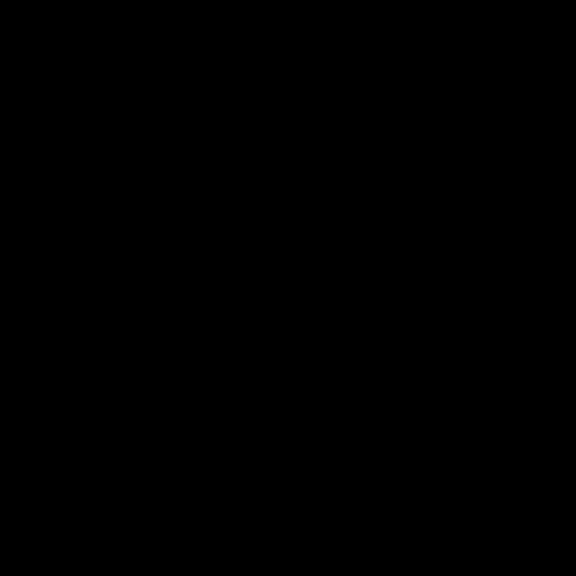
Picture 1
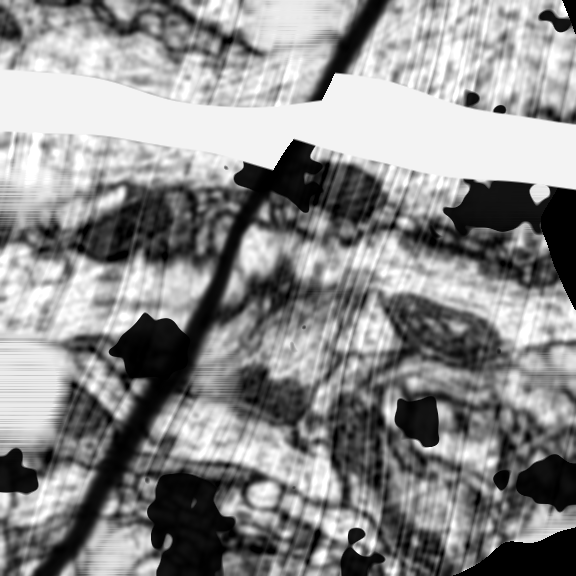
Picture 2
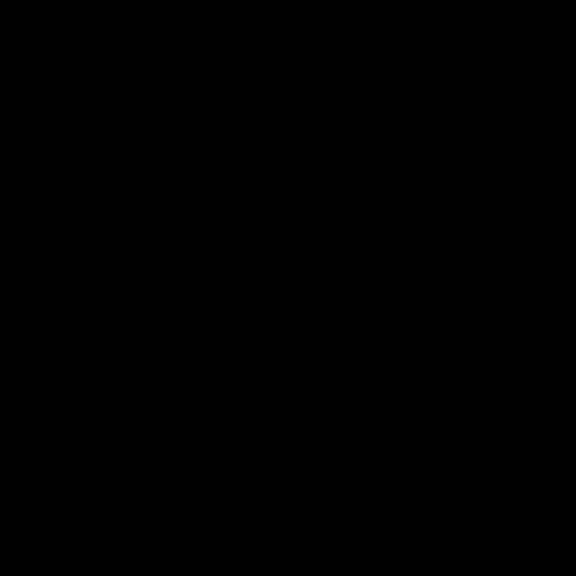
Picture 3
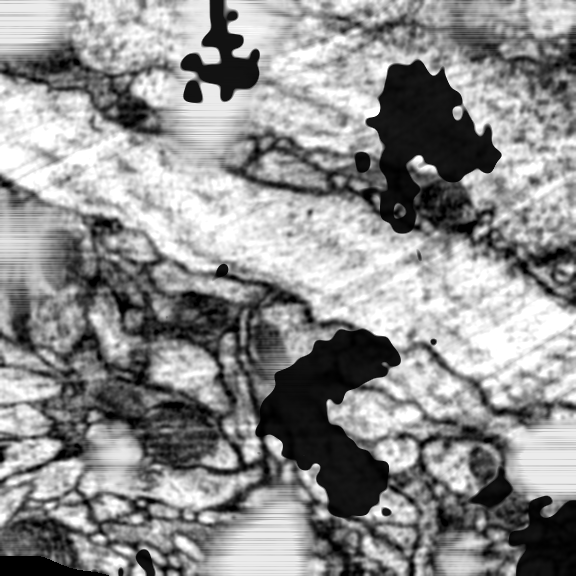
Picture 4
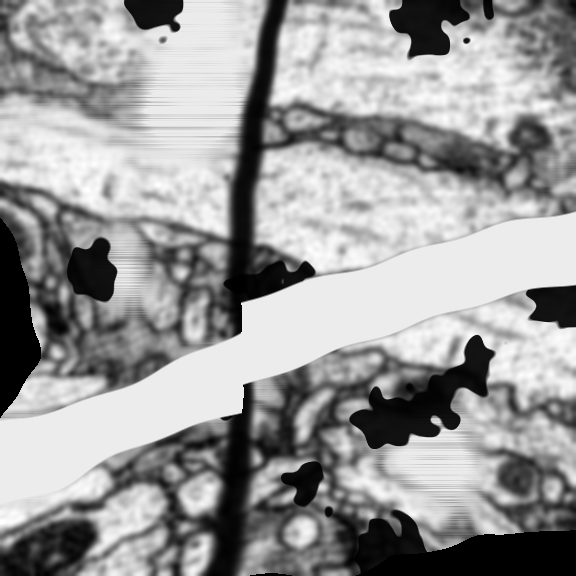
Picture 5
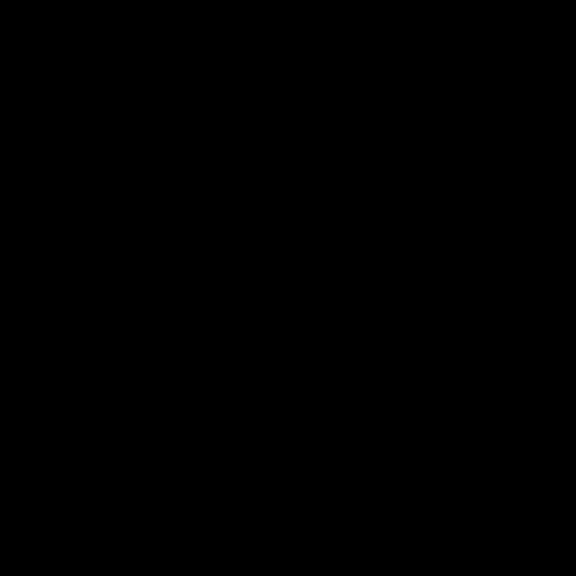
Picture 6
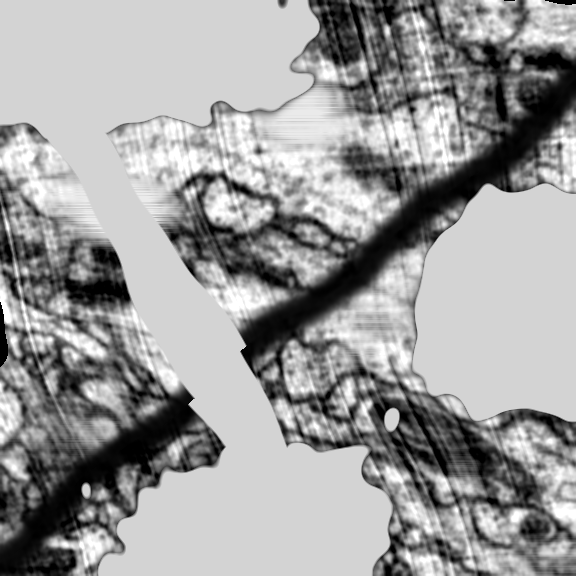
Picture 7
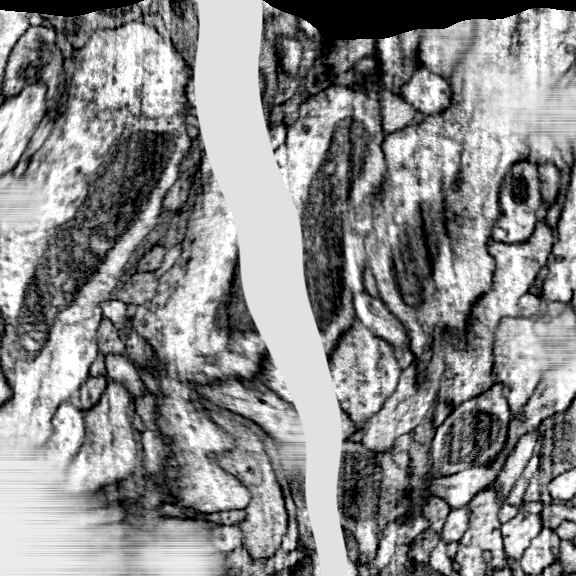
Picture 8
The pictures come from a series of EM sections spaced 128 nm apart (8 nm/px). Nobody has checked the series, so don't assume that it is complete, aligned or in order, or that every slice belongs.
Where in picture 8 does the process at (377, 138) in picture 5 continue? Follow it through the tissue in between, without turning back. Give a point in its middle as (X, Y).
(141, 288)

